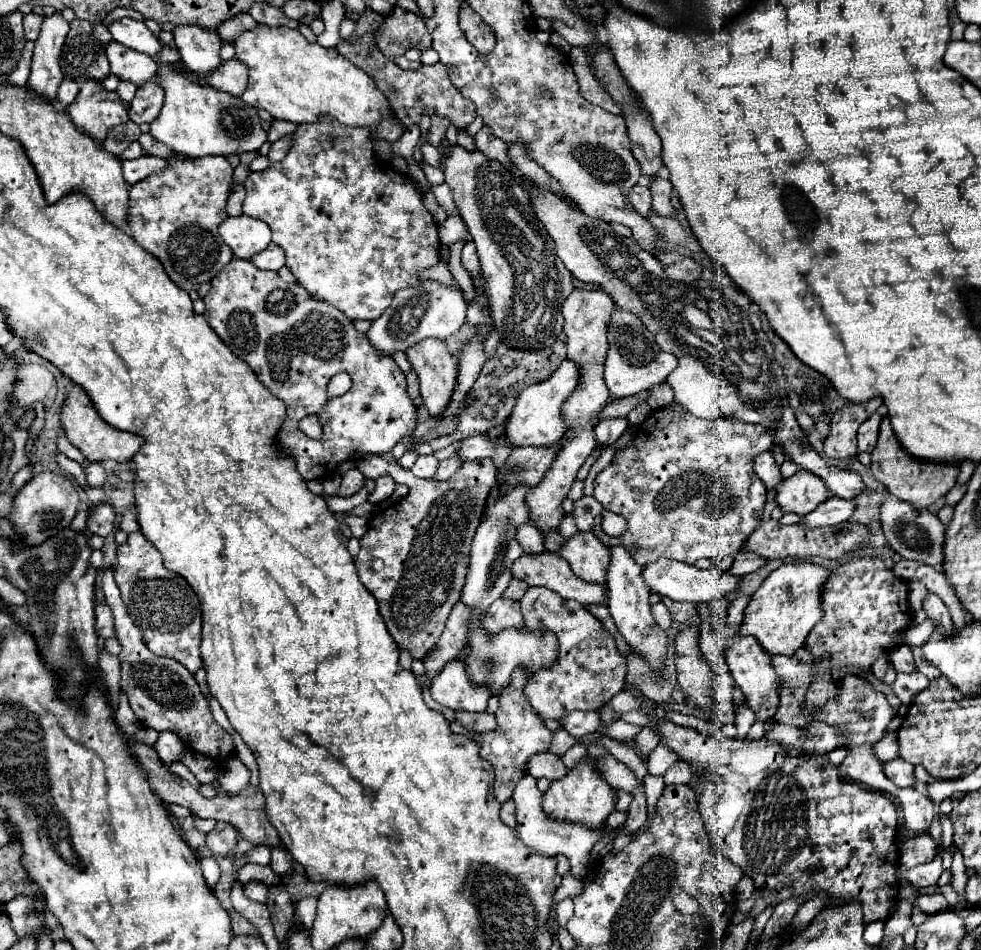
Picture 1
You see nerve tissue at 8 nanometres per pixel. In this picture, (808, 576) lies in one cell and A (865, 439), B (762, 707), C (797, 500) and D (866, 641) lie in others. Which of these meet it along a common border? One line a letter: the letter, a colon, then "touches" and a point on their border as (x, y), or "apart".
A: apart
B: touches (758, 643)
C: apart
D: touches (821, 608)

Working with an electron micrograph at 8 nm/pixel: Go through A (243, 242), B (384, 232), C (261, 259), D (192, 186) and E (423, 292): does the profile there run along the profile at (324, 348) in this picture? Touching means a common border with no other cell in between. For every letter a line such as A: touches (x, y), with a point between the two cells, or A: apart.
A: touches (242, 258)
B: touches (324, 301)
C: touches (260, 268)
D: touches (221, 269)
E: touches (376, 348)

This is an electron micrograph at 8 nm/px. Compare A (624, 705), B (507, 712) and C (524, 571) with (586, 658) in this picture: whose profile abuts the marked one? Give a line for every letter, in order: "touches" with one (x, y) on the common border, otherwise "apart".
A: touches (612, 697)
B: touches (528, 701)
C: touches (558, 594)

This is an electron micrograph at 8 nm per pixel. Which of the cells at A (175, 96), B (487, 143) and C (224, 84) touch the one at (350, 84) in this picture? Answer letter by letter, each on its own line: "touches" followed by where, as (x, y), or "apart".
A: touches (248, 103)
B: apart
C: touches (247, 75)

